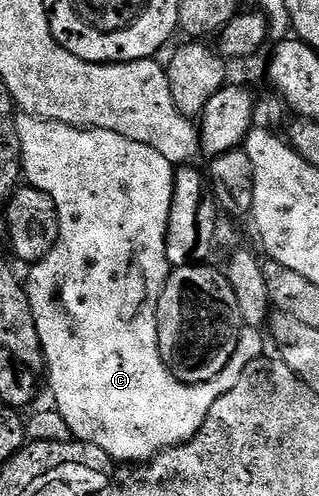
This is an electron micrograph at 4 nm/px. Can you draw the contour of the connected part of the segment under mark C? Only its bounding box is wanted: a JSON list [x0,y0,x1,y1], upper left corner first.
[17,114,265,462]

